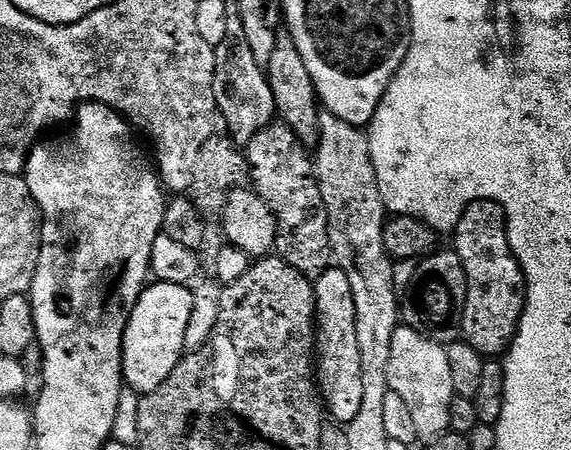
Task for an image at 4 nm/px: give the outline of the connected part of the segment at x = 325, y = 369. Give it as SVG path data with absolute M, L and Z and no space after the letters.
M330 265L313 283L313 292L317 302L317 330L315 332L315 374L317 385L323 400L323 407L337 425L348 425L359 417L359 409L363 409L363 357L357 332L357 314L355 313L355 297L351 293L351 281L347 281L347 273L343 273L336 265Z

